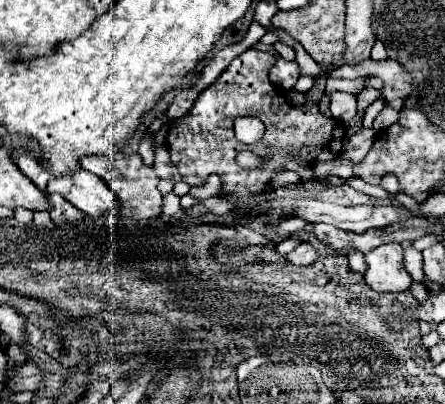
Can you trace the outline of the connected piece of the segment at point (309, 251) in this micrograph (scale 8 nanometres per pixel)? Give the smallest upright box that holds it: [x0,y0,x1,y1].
[284,242,320,265]

